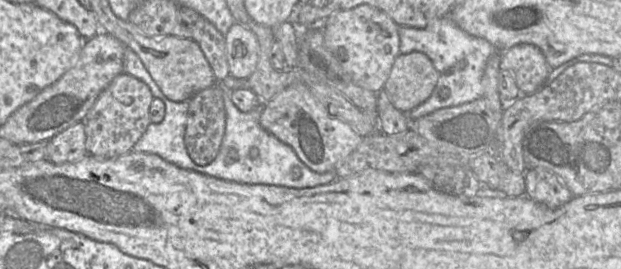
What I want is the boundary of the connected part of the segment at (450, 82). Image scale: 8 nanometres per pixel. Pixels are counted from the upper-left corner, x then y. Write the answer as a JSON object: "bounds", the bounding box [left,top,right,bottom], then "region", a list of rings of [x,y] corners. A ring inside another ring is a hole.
{"bounds":[398,17,497,121],"region":[[[450,17],[436,19],[425,28],[399,26],[398,32],[400,53],[422,52],[429,57],[438,72],[438,81],[432,94],[422,104],[407,113],[409,121],[441,108],[454,107],[484,97],[482,77],[488,58],[497,51],[489,41],[463,31]],[[444,87],[450,92],[446,99],[441,99],[439,91]]]}

